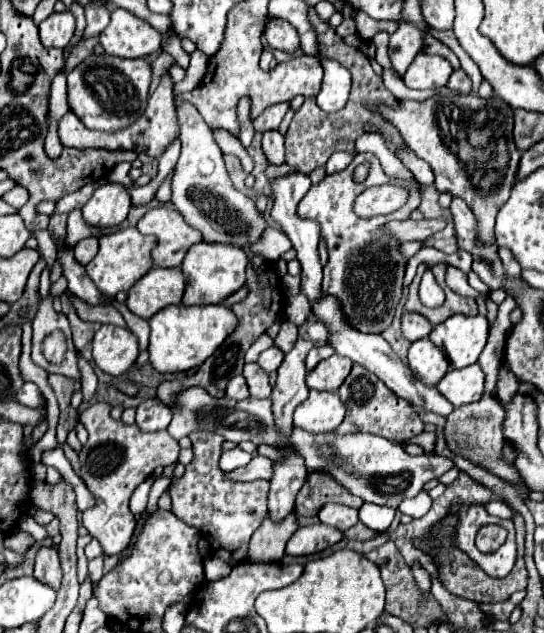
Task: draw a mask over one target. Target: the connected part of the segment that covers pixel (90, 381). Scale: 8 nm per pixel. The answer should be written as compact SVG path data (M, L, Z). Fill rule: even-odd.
M80 358L78 366L82 370L82 394L84 394L84 402L90 402L94 398L94 392L96 392L96 386L98 386L98 378L96 378L92 366L86 360Z

